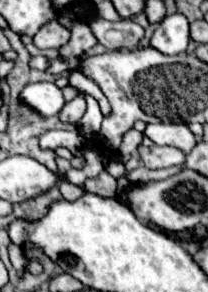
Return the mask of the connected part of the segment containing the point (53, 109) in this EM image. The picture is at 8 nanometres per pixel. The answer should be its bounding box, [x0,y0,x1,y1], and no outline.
[19,82,65,118]

